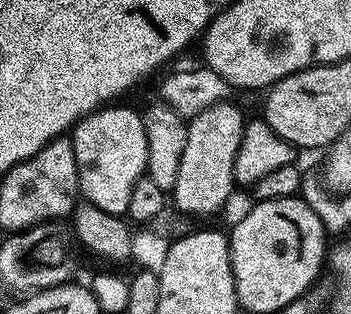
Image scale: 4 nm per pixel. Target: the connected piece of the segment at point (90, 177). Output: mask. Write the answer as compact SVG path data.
M106 105L85 116L72 128L73 152L77 162L77 186L88 202L118 217L129 209L131 189L146 174L147 133L145 120L129 107Z

